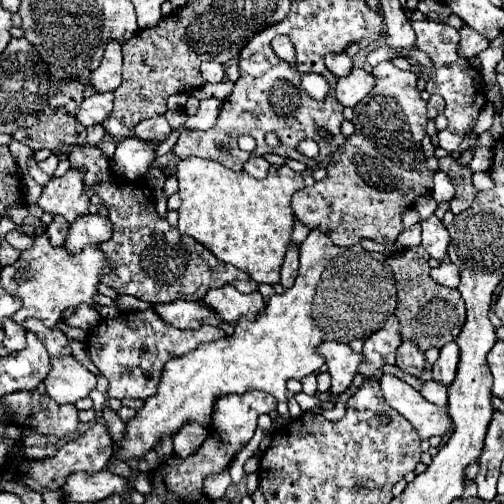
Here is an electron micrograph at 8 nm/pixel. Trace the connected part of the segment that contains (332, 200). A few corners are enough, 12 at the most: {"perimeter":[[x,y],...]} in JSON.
{"perimeter":[[380,62],[328,176],[292,198],[336,246],[394,244],[434,190],[416,76]]}

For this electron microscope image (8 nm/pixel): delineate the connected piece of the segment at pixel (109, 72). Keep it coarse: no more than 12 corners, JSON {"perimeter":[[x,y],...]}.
{"perimeter":[[112,40],[90,74],[96,92],[114,92],[122,80],[120,44]]}

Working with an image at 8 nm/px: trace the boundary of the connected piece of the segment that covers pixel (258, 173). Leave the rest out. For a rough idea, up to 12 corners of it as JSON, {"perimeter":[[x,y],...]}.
{"perimeter":[[252,156],[244,170],[254,178],[266,178],[270,164]]}

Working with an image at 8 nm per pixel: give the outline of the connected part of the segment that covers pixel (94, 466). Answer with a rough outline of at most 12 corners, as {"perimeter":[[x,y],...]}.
{"perimeter":[[90,424],[56,456],[28,460],[18,478],[34,492],[60,490],[72,472],[100,472],[114,454],[108,428]]}

